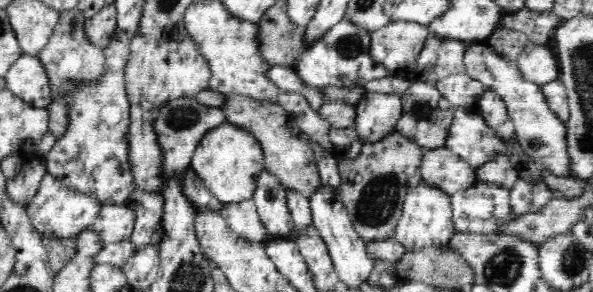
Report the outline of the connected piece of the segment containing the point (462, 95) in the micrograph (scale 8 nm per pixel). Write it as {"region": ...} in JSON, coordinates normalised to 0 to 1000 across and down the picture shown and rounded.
{"region":[[[786,247],[755,257],[739,274],[734,291],[769,366],[803,363],[808,336],[821,312],[809,281],[798,274]]]}

